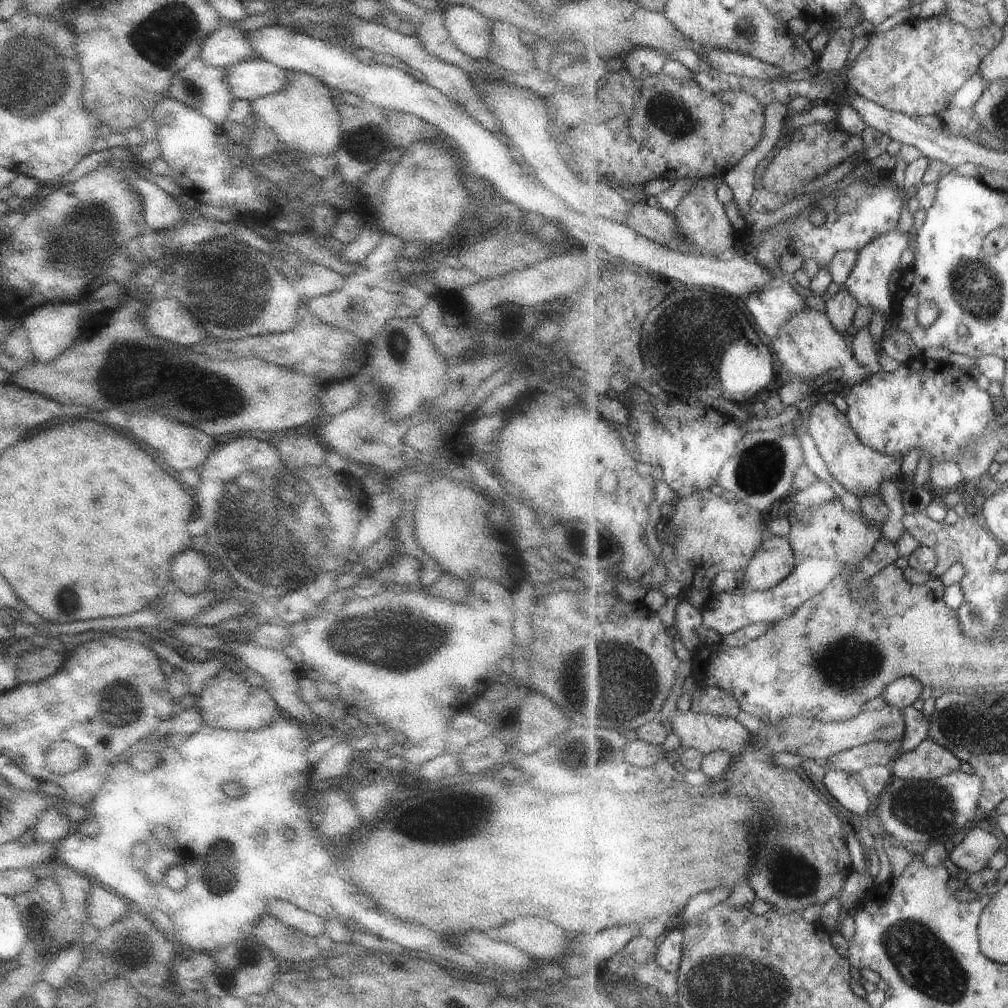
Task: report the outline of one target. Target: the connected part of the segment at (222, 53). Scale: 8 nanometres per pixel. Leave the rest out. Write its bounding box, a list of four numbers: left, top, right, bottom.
[197,24,254,69]

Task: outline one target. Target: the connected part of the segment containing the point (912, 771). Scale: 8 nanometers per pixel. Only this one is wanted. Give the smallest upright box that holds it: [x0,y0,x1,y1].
[892,736,961,781]

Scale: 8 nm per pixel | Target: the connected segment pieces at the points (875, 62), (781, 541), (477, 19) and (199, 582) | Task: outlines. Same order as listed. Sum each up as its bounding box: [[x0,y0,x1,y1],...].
[[847,13,1005,116],[743,534,798,591],[442,5,491,59],[170,547,213,595]]

